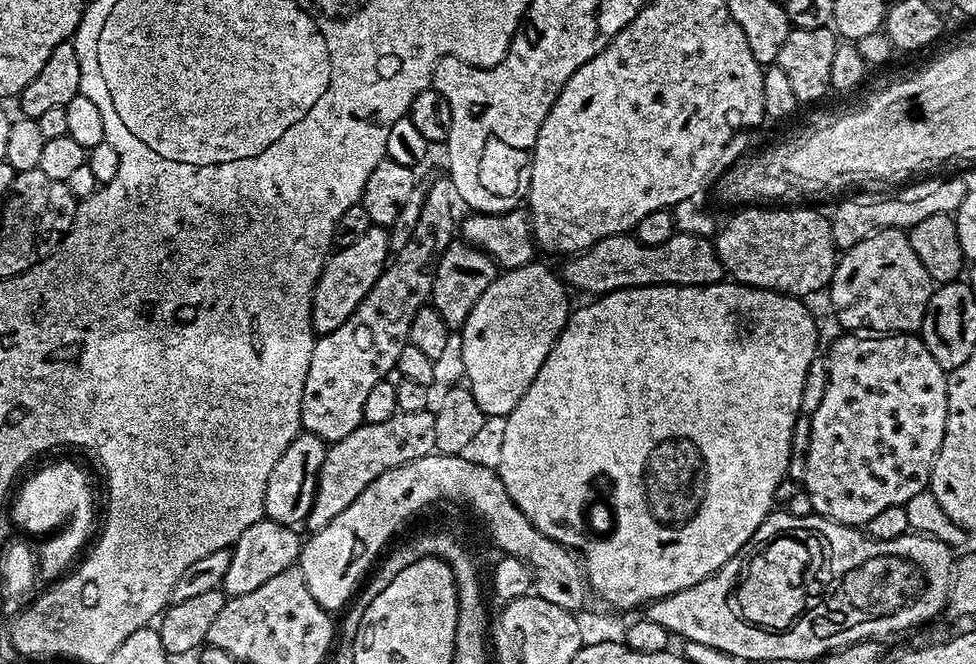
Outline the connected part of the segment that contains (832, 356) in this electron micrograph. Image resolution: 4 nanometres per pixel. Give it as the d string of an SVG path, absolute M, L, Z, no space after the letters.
M840 334L828 348L826 363L828 381L826 392L822 394L822 402L818 402L818 410L810 415L812 429L809 436L809 450L805 458L805 476L803 491L808 493L815 515L824 516L836 524L845 524L848 528L860 528L870 518L875 518L881 510L890 510L890 506L908 504L914 494L925 491L932 478L932 467L936 461L938 450L942 446L942 438L946 430L948 417L948 378L946 370L934 362L934 354L926 350L924 341L916 334Z

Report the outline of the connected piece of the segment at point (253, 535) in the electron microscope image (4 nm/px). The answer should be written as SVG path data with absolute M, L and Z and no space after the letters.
M267 518L254 522L254 526L246 526L231 547L232 557L223 580L223 591L229 597L250 594L250 590L258 590L262 582L270 582L270 578L282 574L282 570L293 567L300 559L302 547L302 536L296 531L293 525L279 524Z

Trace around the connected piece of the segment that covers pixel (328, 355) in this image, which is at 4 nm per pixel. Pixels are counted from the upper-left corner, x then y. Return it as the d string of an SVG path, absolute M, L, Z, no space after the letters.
M441 178L427 185L422 214L418 214L418 226L414 226L410 242L398 249L354 314L350 314L338 330L323 333L313 343L310 370L306 370L300 403L303 431L312 432L326 442L335 442L346 438L346 434L364 423L366 397L380 380L393 375L398 354L402 354L402 346L408 344L410 322L414 322L414 314L429 303L436 277L436 262L457 235L458 216L456 220L452 200L454 189L451 180Z

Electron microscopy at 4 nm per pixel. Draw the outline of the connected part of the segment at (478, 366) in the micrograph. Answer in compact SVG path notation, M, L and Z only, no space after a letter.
M539 262L509 268L497 275L486 294L478 298L458 337L467 387L471 388L485 417L507 418L522 394L534 382L542 362L568 321L568 292L563 279Z

